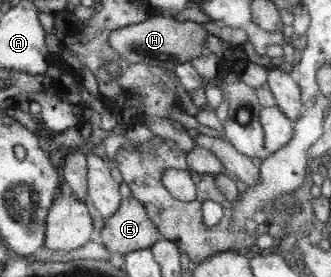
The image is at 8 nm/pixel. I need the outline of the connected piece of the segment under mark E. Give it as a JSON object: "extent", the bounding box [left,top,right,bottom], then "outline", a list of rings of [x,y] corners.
{"extent":[99,196,163,255],"outline":[[[131,196],[122,199],[114,215],[104,219],[99,240],[109,254],[126,255],[134,250],[149,249],[163,238],[144,206]]]}

